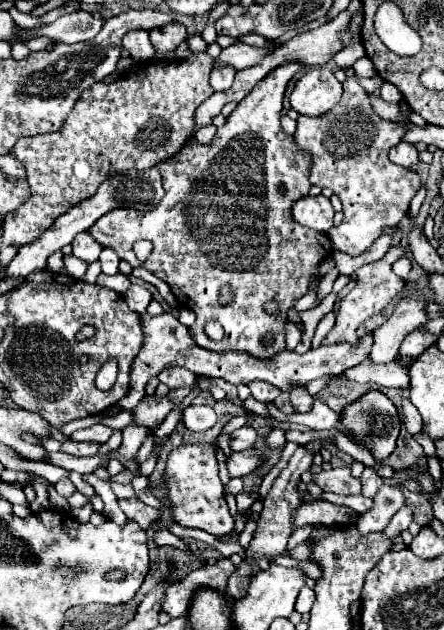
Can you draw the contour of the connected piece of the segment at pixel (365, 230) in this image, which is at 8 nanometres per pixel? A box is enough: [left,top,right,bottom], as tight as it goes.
[293,78,421,256]

